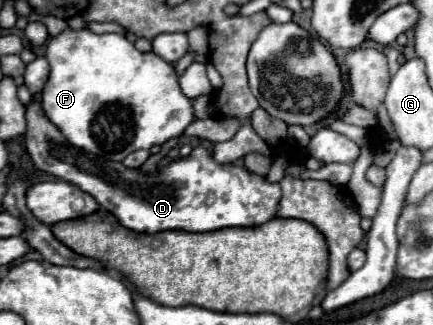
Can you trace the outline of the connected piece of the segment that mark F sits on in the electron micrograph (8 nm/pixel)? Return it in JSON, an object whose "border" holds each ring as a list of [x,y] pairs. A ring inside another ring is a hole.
{"border":[[[67,27],[49,39],[45,59],[51,65],[51,75],[41,91],[41,109],[67,141],[79,149],[87,149],[111,161],[123,161],[135,149],[151,149],[151,145],[163,145],[167,139],[179,137],[185,127],[195,121],[193,101],[181,93],[173,65],[153,51],[137,51],[135,45],[119,33],[97,35],[89,29],[75,31]]]}

